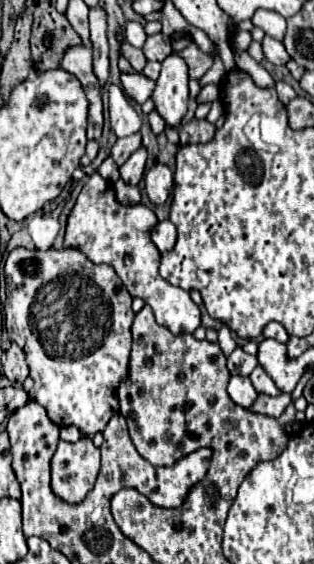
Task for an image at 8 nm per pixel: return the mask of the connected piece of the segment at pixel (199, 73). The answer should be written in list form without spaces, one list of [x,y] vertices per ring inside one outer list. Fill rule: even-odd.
[[[189,43],[185,49],[173,51],[173,53],[185,59],[185,63],[189,67],[189,79],[197,79],[199,81],[211,69],[211,65],[213,65],[213,55],[203,53],[197,47],[197,43]]]

